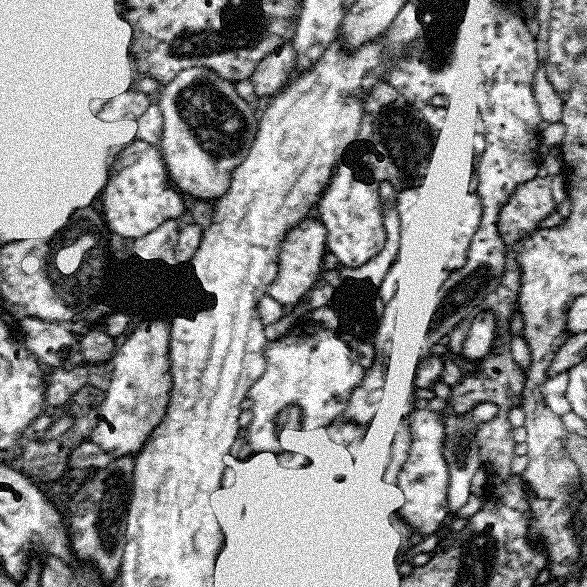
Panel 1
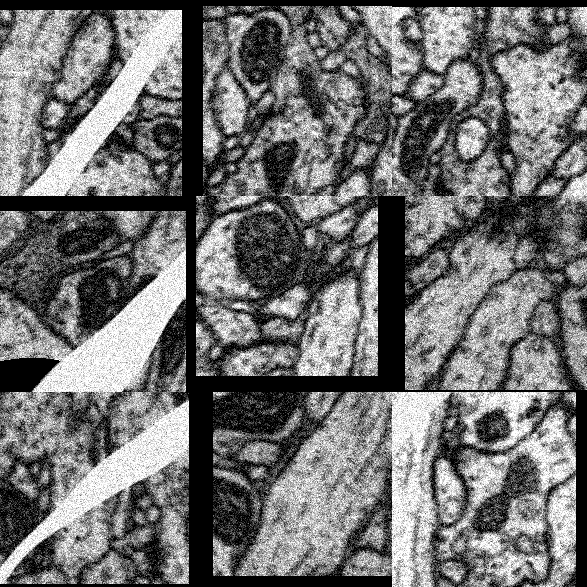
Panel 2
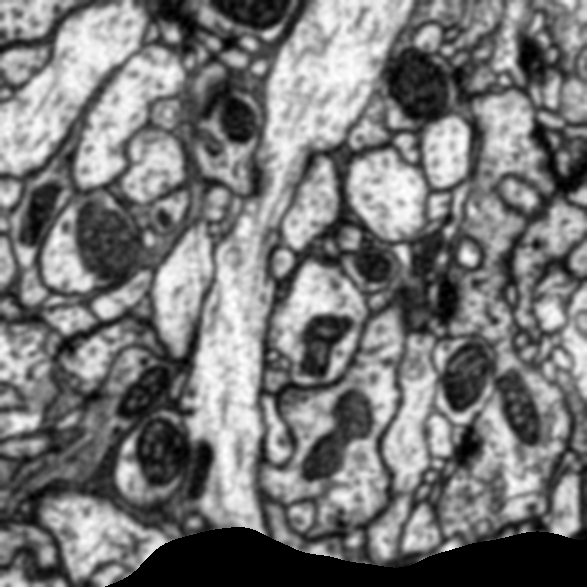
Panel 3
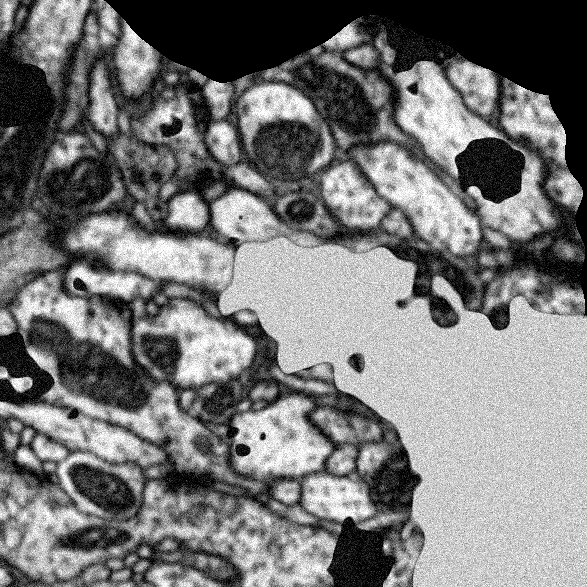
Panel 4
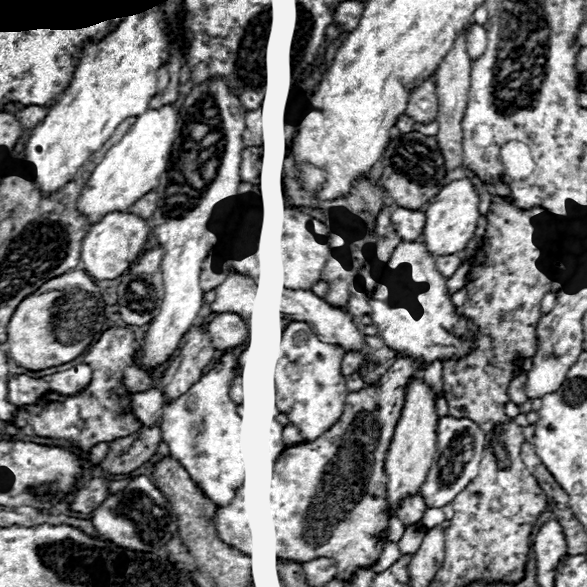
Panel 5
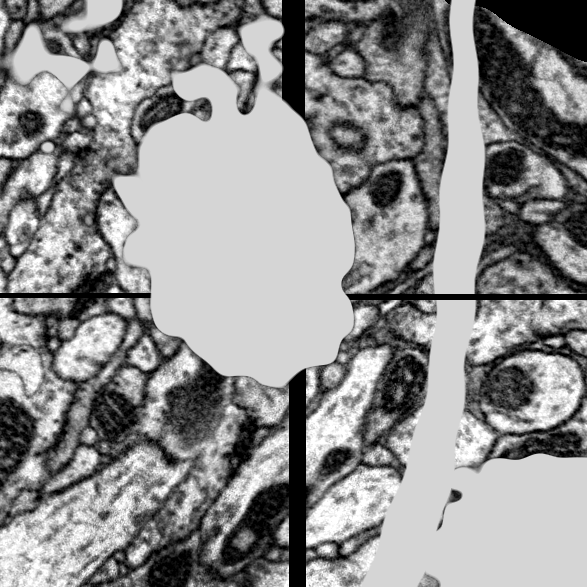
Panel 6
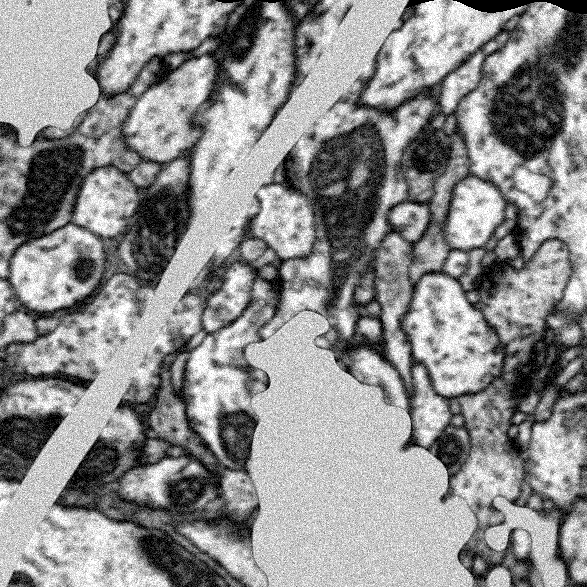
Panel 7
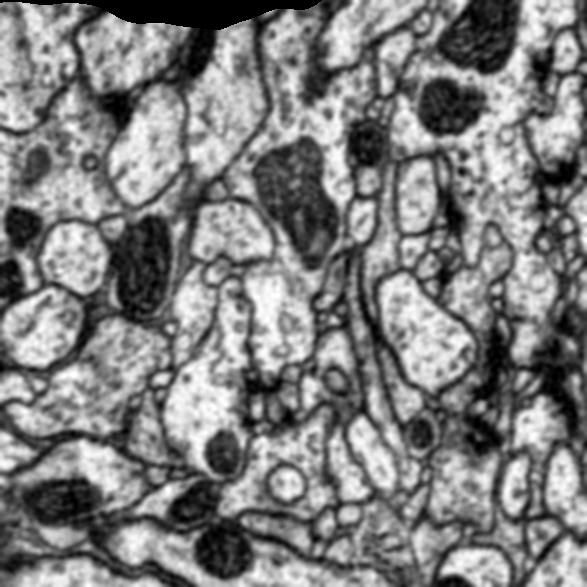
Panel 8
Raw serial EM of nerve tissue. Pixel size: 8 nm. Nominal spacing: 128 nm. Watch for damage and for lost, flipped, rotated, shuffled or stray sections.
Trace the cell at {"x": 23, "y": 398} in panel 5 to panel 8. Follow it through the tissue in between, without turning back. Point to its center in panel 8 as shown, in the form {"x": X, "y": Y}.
{"x": 13, "y": 388}

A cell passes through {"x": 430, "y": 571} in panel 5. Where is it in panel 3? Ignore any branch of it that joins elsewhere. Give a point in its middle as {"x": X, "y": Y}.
{"x": 420, "y": 536}

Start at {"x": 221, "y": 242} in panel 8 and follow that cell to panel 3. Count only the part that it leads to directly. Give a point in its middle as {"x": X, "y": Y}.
{"x": 317, "y": 204}

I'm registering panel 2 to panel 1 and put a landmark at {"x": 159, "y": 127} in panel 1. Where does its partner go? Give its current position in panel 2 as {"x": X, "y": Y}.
{"x": 552, "y": 313}

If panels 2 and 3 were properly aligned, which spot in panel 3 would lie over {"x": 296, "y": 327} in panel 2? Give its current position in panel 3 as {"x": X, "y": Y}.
{"x": 139, "y": 316}

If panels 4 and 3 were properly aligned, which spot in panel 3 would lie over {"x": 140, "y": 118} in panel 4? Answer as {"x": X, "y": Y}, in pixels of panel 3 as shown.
{"x": 96, "y": 393}

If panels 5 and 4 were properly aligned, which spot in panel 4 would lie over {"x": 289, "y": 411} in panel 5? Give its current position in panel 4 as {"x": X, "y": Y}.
{"x": 170, "y": 320}

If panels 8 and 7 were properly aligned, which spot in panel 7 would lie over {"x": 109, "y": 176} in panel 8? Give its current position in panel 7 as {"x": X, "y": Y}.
{"x": 145, "y": 128}

